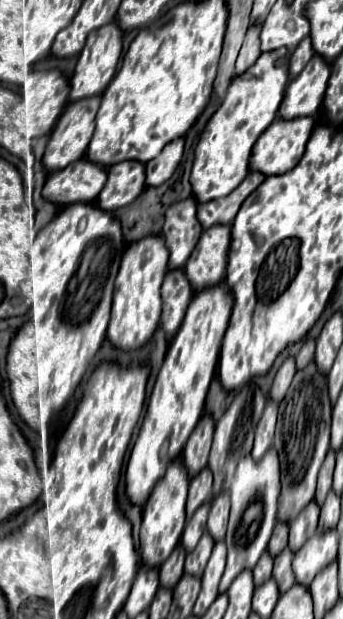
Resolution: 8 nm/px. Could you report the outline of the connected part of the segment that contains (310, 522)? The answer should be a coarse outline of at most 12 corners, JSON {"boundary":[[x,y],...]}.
{"boundary":[[313,499],[289,525],[297,551],[315,533],[319,505]]}

